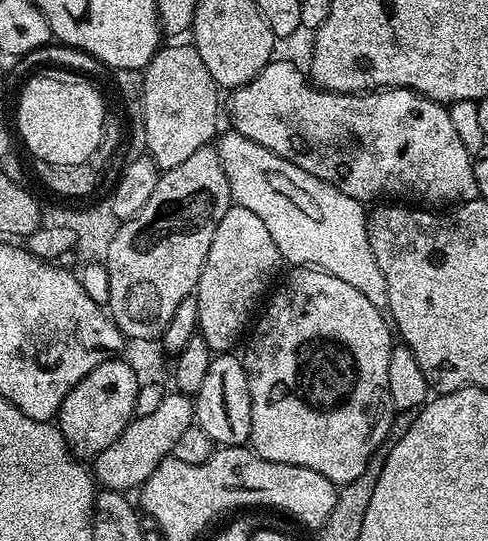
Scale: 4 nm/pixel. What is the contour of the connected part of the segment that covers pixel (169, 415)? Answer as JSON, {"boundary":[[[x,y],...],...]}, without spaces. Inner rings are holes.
{"boundary":[[[178,390],[168,391],[161,398],[157,410],[153,414],[144,416],[135,416],[127,423],[125,430],[106,450],[101,450],[93,461],[93,476],[96,481],[103,483],[104,489],[112,492],[130,493],[132,490],[138,490],[143,487],[144,482],[161,466],[161,462],[172,455],[185,430],[193,426],[195,418],[195,406],[192,397],[183,395]]]}

